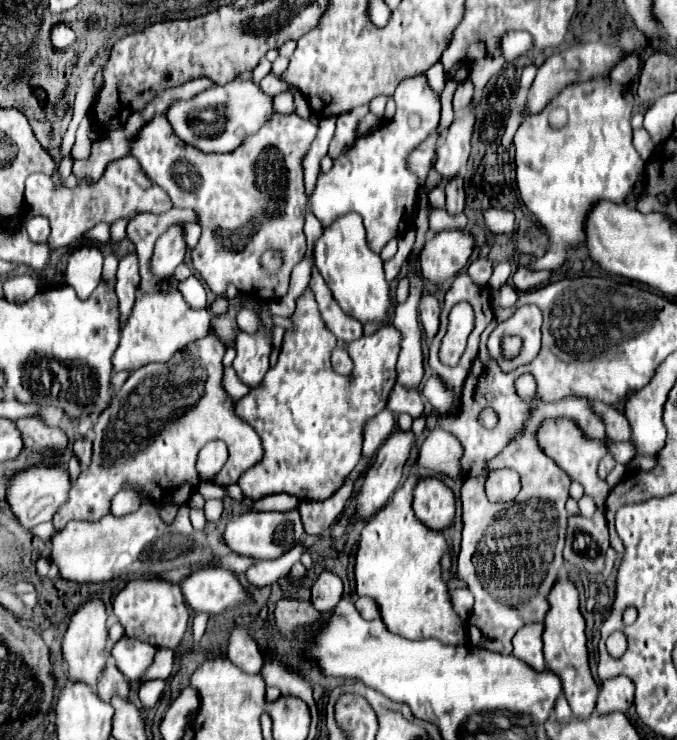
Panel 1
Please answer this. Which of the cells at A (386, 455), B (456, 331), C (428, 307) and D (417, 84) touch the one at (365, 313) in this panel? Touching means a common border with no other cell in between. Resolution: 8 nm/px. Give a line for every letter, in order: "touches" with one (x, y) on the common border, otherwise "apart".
A: apart
B: apart
C: apart
D: touches (363, 227)

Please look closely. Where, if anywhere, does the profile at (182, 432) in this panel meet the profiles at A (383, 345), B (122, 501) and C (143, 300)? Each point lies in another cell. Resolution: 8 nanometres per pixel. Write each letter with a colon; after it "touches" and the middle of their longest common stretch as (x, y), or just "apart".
A: touches (255, 433)
B: touches (114, 495)
C: touches (175, 354)

